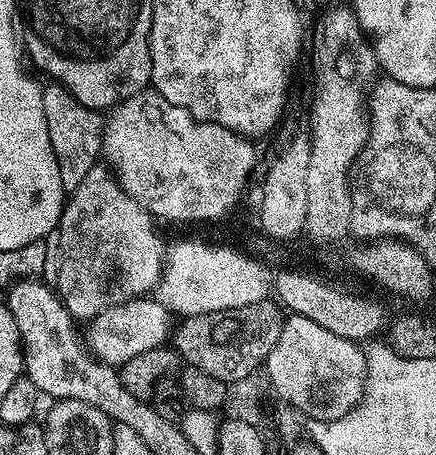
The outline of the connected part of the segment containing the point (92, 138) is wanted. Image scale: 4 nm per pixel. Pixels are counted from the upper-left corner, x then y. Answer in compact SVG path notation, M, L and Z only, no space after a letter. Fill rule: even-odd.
M50 84L42 90L44 120L48 122L48 140L58 161L63 191L73 190L99 161L102 152L104 118L97 110L81 106L60 84Z

